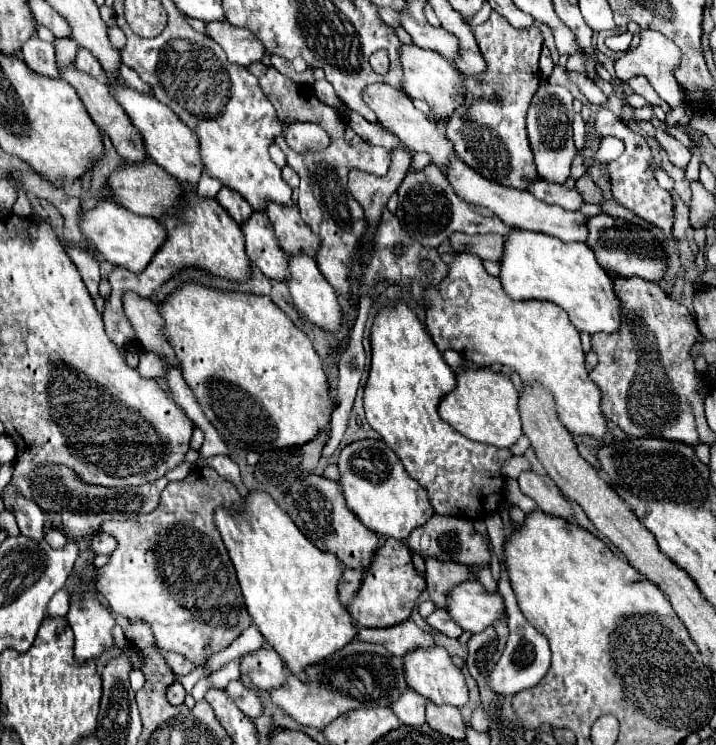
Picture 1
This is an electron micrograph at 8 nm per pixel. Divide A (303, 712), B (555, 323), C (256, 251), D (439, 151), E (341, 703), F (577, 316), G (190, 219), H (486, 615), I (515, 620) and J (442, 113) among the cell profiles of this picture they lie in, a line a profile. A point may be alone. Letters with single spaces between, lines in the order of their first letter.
A E
B
C
D
F
G
H
I
J

